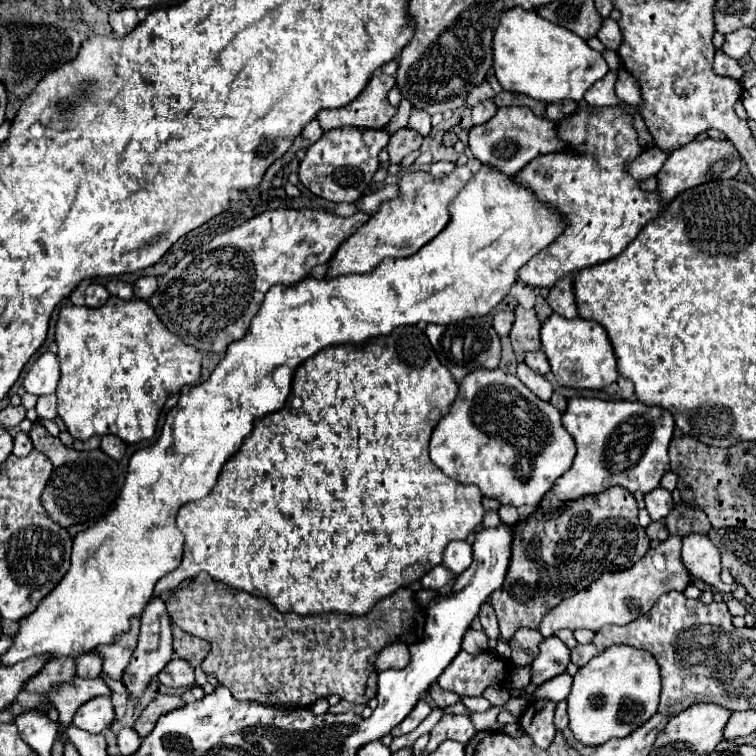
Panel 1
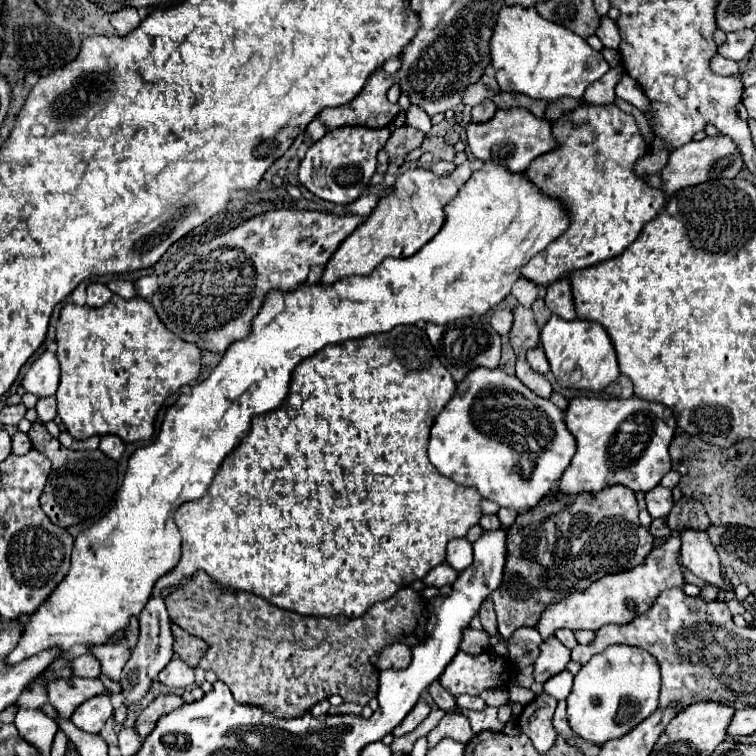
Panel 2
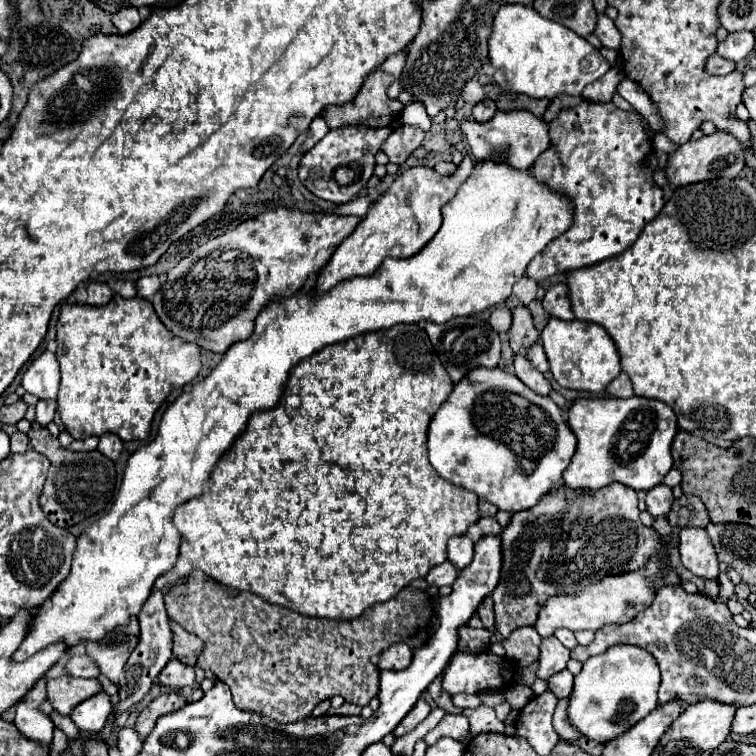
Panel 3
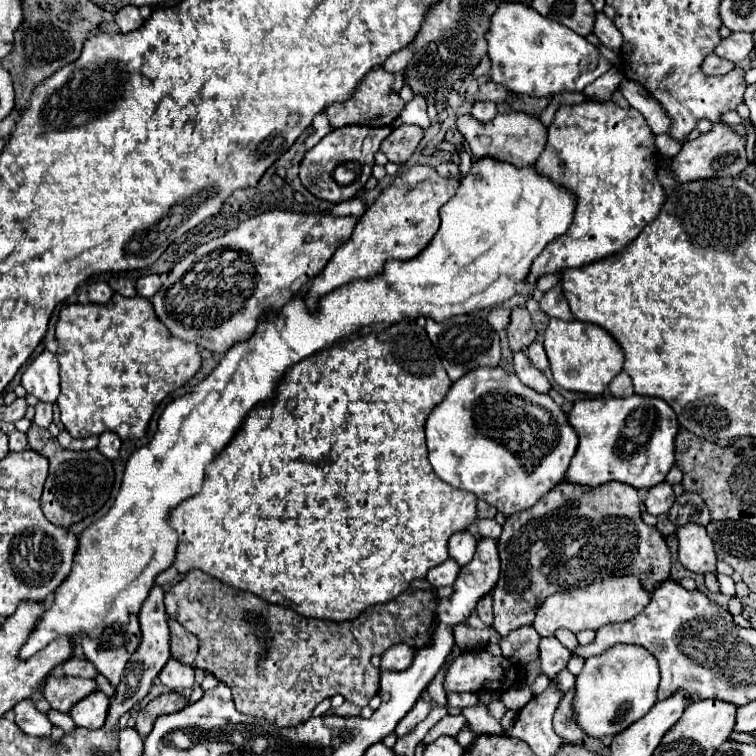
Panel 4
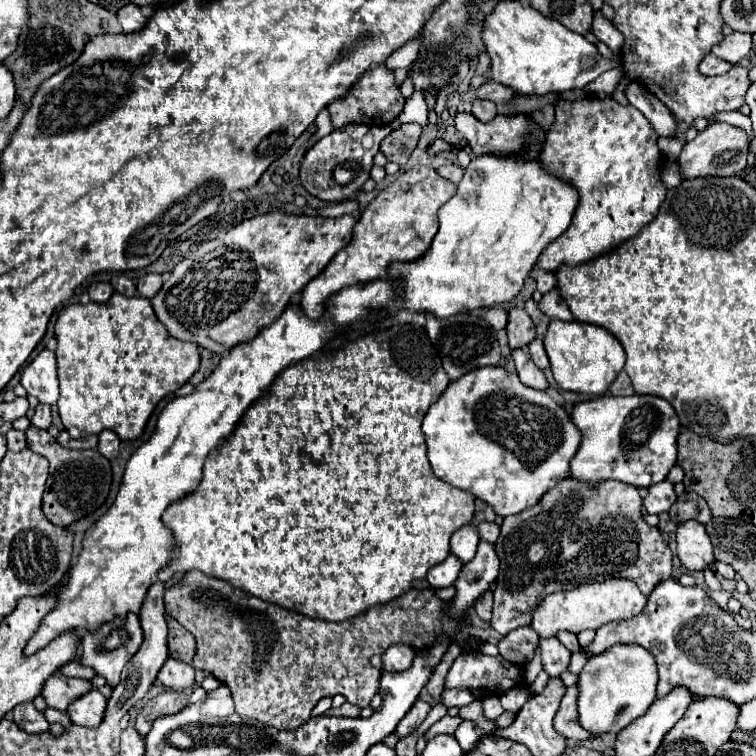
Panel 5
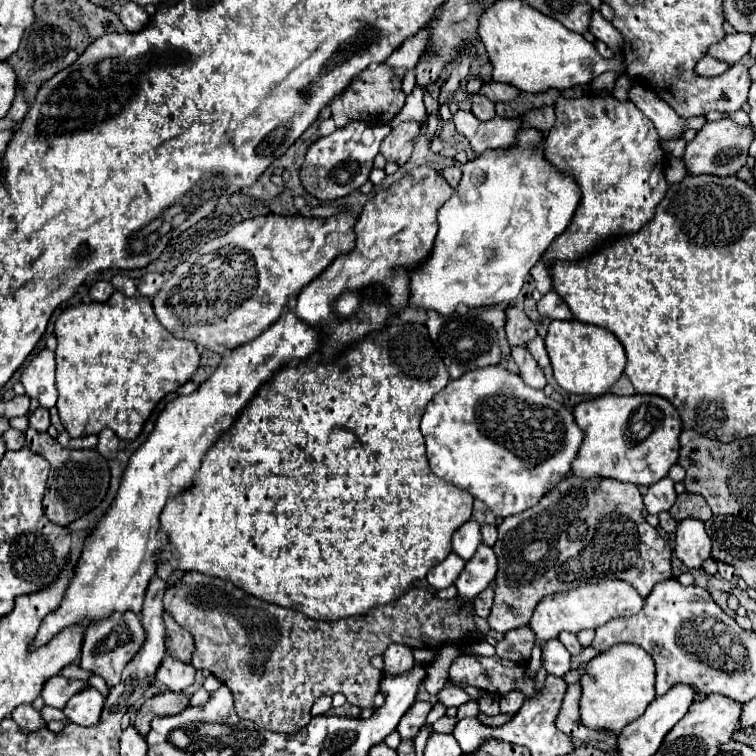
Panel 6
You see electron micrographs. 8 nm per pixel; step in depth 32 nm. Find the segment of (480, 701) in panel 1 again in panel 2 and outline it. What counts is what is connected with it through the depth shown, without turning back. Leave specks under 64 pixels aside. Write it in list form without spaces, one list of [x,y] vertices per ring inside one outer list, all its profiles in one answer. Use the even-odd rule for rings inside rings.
[[[456,696],[456,706],[460,708],[470,708],[470,710],[480,710],[484,708],[484,700],[478,696]]]

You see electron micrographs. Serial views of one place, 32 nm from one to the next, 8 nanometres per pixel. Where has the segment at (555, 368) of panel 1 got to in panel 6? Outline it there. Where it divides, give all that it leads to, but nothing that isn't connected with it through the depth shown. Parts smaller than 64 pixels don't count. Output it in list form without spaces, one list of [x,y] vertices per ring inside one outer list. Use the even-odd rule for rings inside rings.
[[[552,320],[546,334],[546,350],[554,368],[556,382],[562,390],[572,394],[602,396],[610,392],[612,384],[616,384],[626,366],[626,352],[612,332],[578,320]]]

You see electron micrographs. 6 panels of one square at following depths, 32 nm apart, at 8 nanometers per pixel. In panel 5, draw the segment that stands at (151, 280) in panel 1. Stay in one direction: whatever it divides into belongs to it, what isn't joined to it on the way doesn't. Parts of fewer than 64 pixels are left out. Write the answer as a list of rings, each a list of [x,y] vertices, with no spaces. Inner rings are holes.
[[[144,274],[138,280],[138,294],[144,298],[152,298],[162,288],[162,276],[160,274]]]

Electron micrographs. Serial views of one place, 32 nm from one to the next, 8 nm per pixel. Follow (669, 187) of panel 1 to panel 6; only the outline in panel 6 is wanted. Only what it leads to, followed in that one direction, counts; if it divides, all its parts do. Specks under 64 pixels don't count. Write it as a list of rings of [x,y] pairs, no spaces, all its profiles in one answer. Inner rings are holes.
[[[730,118],[706,122],[704,128],[696,134],[696,138],[692,142],[688,142],[688,146],[686,146],[684,160],[686,160],[688,174],[692,174],[692,176],[696,176],[696,174],[716,174],[716,176],[736,174],[746,164],[748,148],[752,144],[752,140],[754,140],[754,128],[750,128],[750,124],[742,126]]]

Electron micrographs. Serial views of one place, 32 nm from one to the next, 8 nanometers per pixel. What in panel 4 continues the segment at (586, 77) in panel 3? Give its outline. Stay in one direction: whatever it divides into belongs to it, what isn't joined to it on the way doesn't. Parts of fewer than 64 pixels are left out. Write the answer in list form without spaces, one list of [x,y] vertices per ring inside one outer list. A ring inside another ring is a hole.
[[[520,2],[500,4],[492,14],[486,42],[492,60],[490,78],[516,94],[550,96],[584,90],[584,86],[612,68],[612,64],[586,38],[540,16],[532,6]]]

